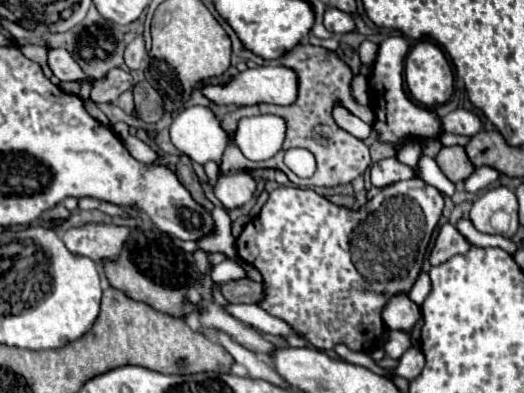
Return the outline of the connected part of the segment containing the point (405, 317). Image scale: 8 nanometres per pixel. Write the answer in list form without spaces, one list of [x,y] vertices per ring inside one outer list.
[[[396,294],[382,312],[384,324],[390,326],[390,330],[402,332],[410,332],[420,316],[420,306],[414,304],[406,294]]]

